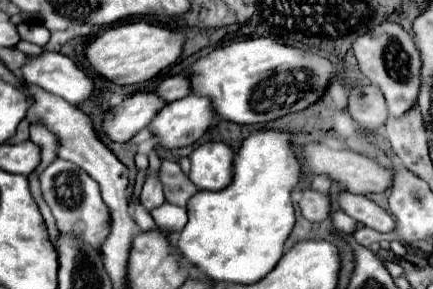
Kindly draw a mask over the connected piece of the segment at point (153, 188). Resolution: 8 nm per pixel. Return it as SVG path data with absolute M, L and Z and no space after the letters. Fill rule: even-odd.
M151 174L145 180L143 190L141 190L141 206L147 212L151 212L153 208L159 208L163 202L165 202L165 198L163 198L163 188L159 186L159 178L157 178L157 174Z

